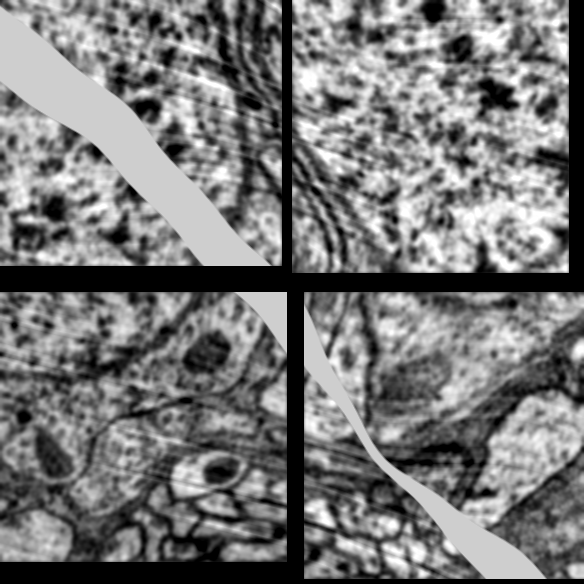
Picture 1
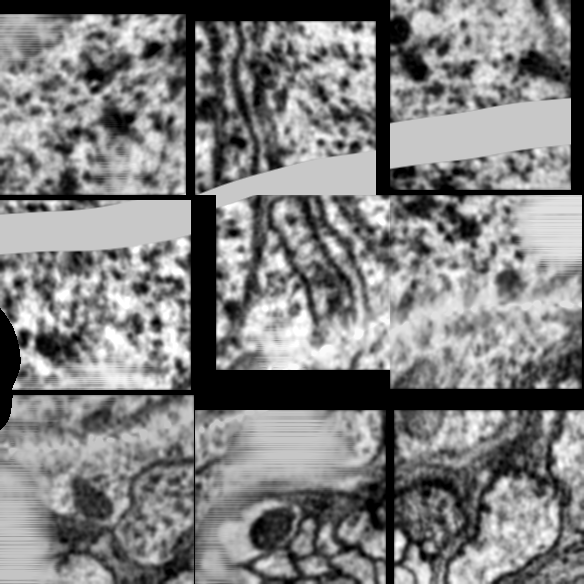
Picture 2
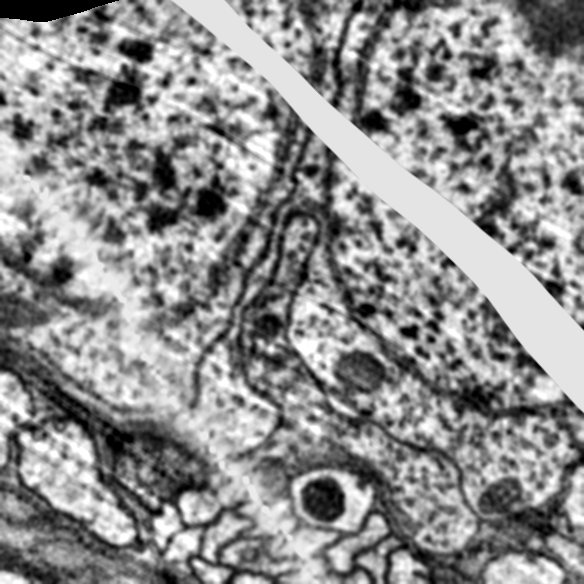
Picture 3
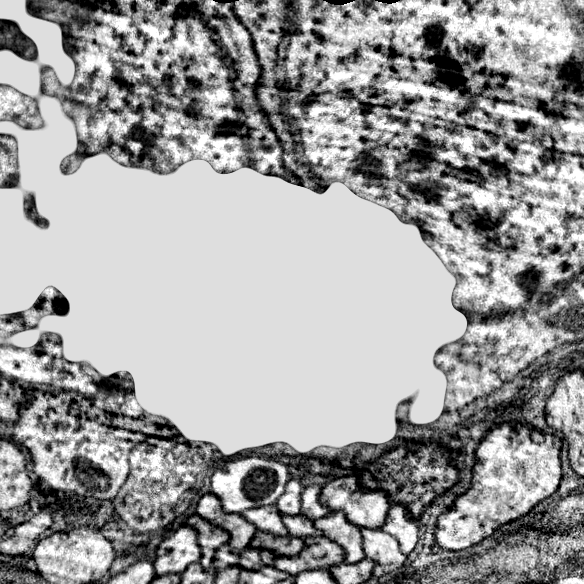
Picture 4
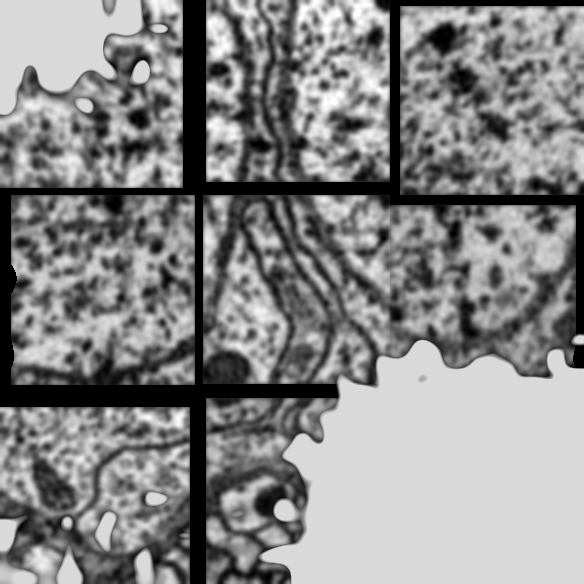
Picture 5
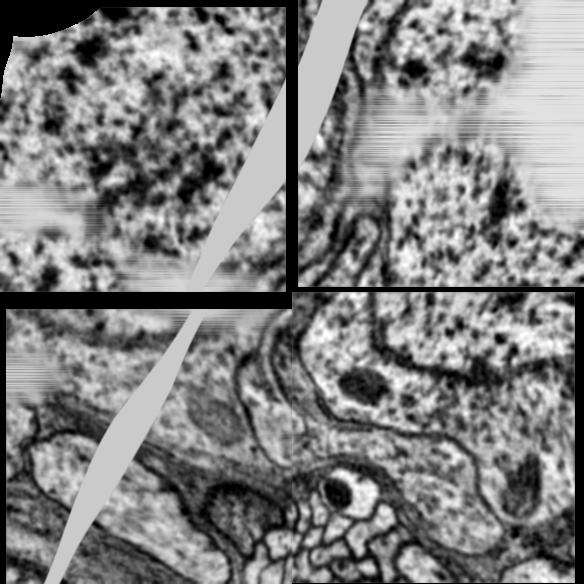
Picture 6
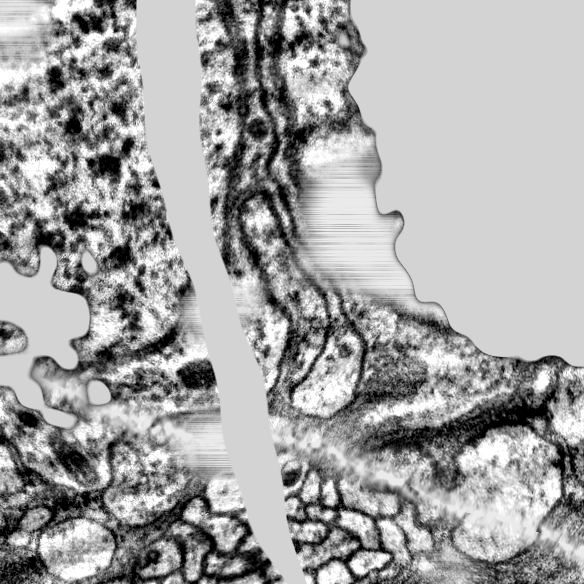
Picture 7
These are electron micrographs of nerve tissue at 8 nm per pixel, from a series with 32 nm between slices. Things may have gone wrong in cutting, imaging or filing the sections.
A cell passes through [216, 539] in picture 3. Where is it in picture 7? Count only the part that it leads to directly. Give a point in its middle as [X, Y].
[365, 529]

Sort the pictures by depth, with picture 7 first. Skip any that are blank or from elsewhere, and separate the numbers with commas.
7, 1, 5, 6, 2, 4, 3

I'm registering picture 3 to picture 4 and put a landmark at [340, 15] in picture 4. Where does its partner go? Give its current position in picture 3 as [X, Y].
[268, 3]

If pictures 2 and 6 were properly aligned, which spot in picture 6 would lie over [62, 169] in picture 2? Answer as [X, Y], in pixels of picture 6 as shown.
[508, 175]

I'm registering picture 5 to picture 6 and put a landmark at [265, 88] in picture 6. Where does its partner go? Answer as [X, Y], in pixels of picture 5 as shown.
[313, 103]

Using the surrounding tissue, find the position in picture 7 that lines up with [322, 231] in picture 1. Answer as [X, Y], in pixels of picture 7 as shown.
[313, 281]

